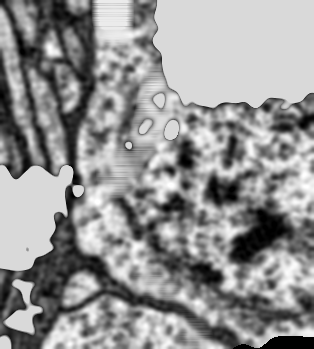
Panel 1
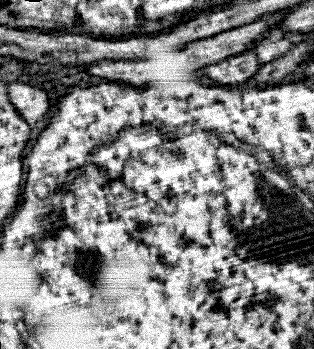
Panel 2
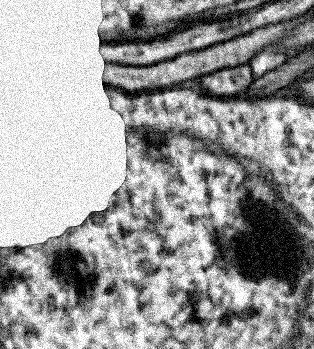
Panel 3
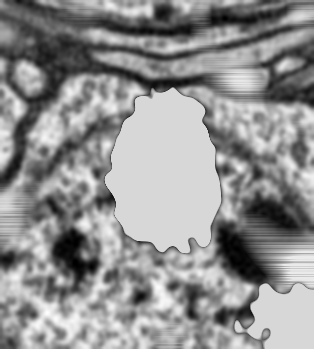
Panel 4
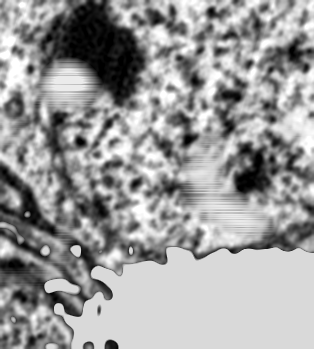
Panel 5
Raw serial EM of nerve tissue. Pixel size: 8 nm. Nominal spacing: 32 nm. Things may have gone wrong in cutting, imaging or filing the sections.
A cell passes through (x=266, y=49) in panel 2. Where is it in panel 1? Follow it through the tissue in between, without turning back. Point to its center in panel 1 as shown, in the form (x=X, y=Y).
(x=52, y=47)

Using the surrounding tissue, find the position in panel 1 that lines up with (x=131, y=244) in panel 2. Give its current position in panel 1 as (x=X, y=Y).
(x=231, y=203)

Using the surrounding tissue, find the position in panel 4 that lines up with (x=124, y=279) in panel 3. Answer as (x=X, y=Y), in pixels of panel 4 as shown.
(x=125, y=269)

